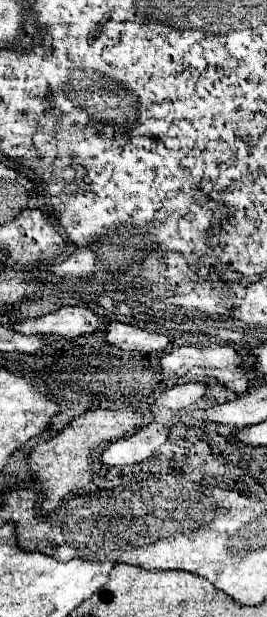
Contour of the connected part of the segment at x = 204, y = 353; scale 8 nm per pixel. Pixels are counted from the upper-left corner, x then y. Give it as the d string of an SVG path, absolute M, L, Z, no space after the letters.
M231 346L173 348L161 356L161 366L171 378L207 374L231 388L235 394L243 394L249 388L249 376L239 364L239 354Z

